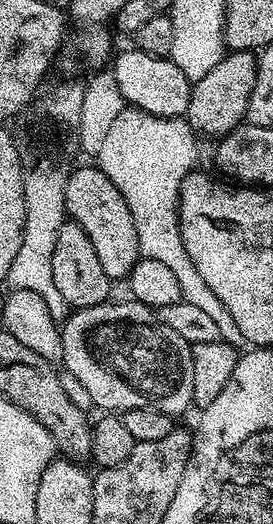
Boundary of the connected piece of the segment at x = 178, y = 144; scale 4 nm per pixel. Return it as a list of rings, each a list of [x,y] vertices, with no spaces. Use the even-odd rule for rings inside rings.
[[[129,105],[116,117],[104,138],[103,149],[99,150],[95,159],[101,171],[107,173],[107,177],[111,177],[113,184],[123,193],[127,209],[131,209],[135,233],[139,233],[142,256],[169,266],[179,281],[182,300],[204,309],[219,328],[221,339],[241,349],[246,346],[246,341],[243,333],[239,333],[239,325],[235,325],[235,317],[231,317],[223,301],[219,301],[219,297],[207,289],[207,281],[199,277],[199,269],[195,269],[191,257],[187,257],[187,249],[183,249],[177,206],[181,196],[181,182],[193,174],[198,166],[197,142],[198,136],[188,118],[153,116]]]

